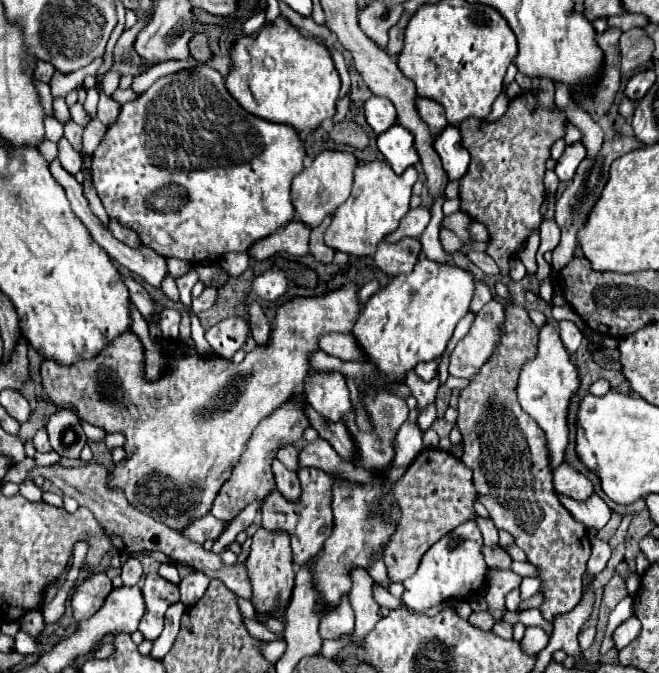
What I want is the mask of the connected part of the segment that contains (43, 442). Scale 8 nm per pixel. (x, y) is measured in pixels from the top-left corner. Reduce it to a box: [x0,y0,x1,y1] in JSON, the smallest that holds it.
[33,428,51,452]

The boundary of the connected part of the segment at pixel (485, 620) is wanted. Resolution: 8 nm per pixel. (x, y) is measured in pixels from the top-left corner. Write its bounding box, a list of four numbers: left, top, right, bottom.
[467,612,497,630]

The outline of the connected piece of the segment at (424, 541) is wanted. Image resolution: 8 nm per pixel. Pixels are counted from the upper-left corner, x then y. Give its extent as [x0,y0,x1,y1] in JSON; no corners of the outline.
[383,448,477,582]

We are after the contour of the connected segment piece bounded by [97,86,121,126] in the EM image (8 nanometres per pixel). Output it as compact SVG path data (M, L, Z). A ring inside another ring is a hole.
M99 86L99 104L97 104L97 118L103 122L103 124L113 124L115 122L115 118L119 116L119 104L117 102L111 102L107 96L105 96L105 92L103 92L103 88Z

